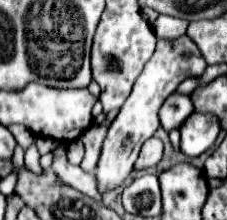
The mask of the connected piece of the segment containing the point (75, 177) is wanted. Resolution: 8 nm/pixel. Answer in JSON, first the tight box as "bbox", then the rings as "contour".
{"bbox":[51,144,101,202],"contour":[[[59,144],[59,146],[53,150],[51,170],[53,170],[63,182],[67,182],[69,186],[73,186],[73,188],[77,188],[79,192],[83,192],[83,194],[87,194],[87,196],[91,196],[91,198],[97,198],[97,202],[101,202],[101,194],[95,190],[95,176],[83,172],[79,166],[73,166],[73,164],[67,160],[67,144]]]}

